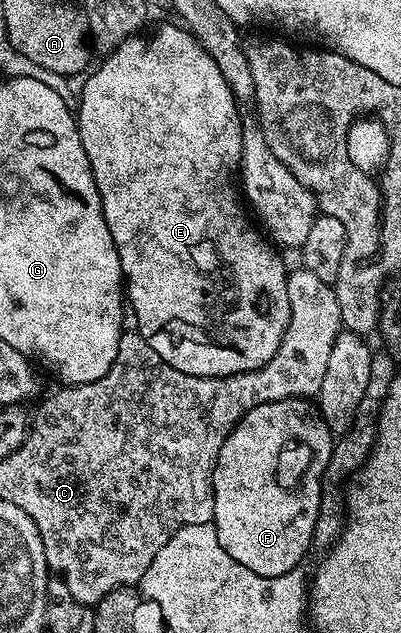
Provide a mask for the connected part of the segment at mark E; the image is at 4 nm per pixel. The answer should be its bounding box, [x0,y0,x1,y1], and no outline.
[75,22,291,378]

